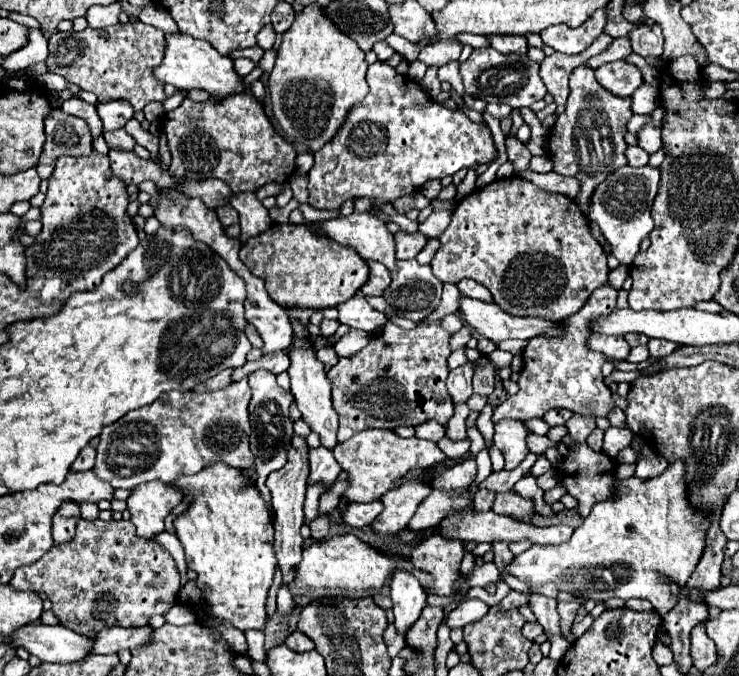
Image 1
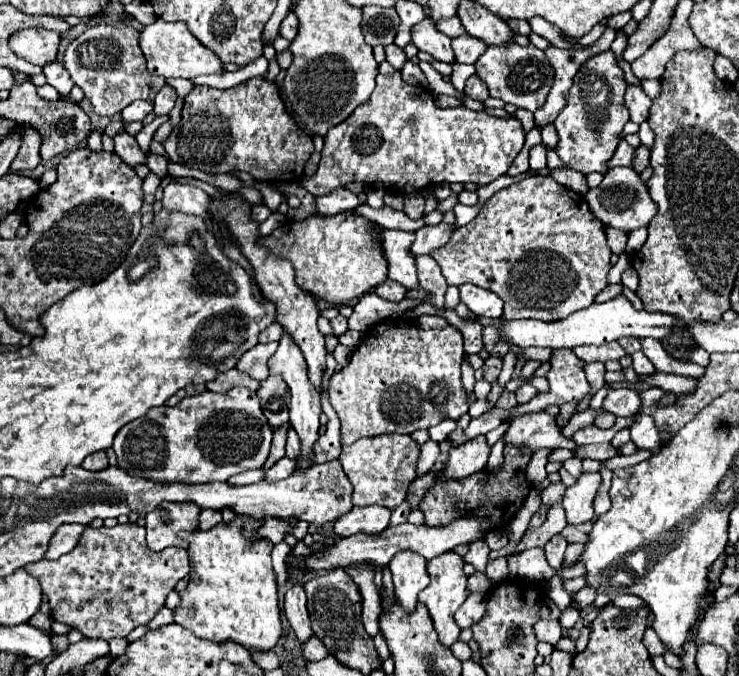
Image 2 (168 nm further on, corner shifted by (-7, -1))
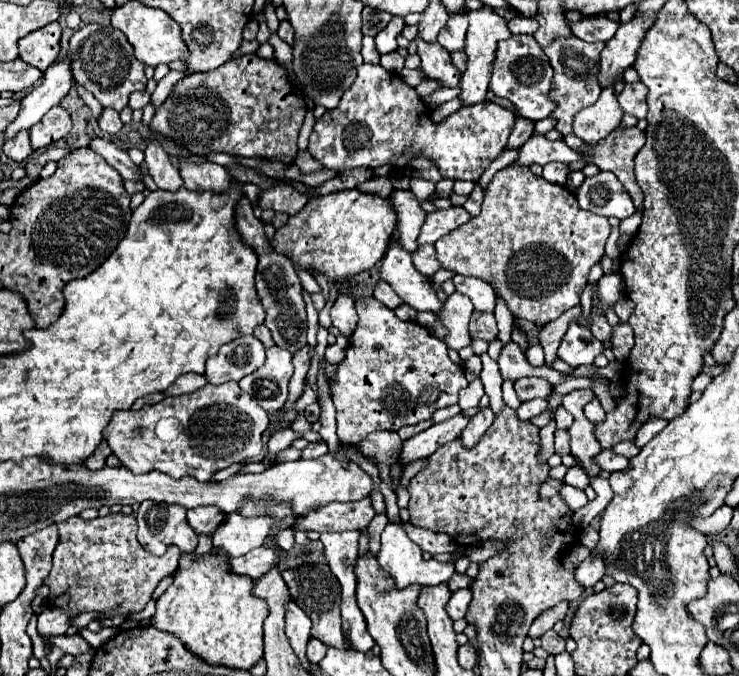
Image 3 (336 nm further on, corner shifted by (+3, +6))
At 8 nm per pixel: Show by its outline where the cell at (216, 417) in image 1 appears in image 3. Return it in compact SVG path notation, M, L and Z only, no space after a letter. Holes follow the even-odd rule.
M230 380L218 386L206 384L192 394L170 396L136 412L118 410L104 430L104 440L130 472L144 474L158 470L172 478L192 476L196 480L210 480L218 470L228 468L230 464L258 458L262 452L260 438L268 422L268 414L256 404L256 400L242 392L238 382ZM166 416L174 416L182 424L182 432L172 442L164 442L154 434L158 420Z

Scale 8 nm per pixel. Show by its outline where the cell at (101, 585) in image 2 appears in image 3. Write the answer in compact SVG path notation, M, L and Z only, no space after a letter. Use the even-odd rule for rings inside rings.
M108 514L94 520L72 516L58 522L60 542L54 550L54 566L44 580L48 586L48 604L64 610L68 616L98 612L98 622L114 616L130 616L144 610L158 582L174 574L180 560L180 548L168 546L166 554L152 556L136 540L136 520L130 514Z

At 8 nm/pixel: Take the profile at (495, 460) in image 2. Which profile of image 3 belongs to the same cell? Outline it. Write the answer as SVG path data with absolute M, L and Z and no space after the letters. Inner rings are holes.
M484 352L482 356L482 372L480 372L480 380L484 384L484 392L486 396L490 398L490 408L494 414L500 414L506 404L502 400L502 376L500 376L500 370L498 370L498 364Z

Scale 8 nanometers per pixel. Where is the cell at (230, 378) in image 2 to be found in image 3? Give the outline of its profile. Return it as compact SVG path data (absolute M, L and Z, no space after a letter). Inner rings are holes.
M186 374L186 376L180 376L180 380L176 380L166 390L166 394L168 396L178 396L178 394L186 394L186 392L196 392L196 390L204 388L206 384L208 384L208 380L206 380L204 374Z

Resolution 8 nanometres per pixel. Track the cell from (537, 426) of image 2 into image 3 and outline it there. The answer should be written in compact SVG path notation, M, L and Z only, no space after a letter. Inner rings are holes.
M534 398L534 400L522 402L520 408L516 410L516 414L518 414L518 418L520 418L522 422L530 422L534 416L542 414L542 412L546 410L546 406L548 406L548 400L546 400L546 398Z

